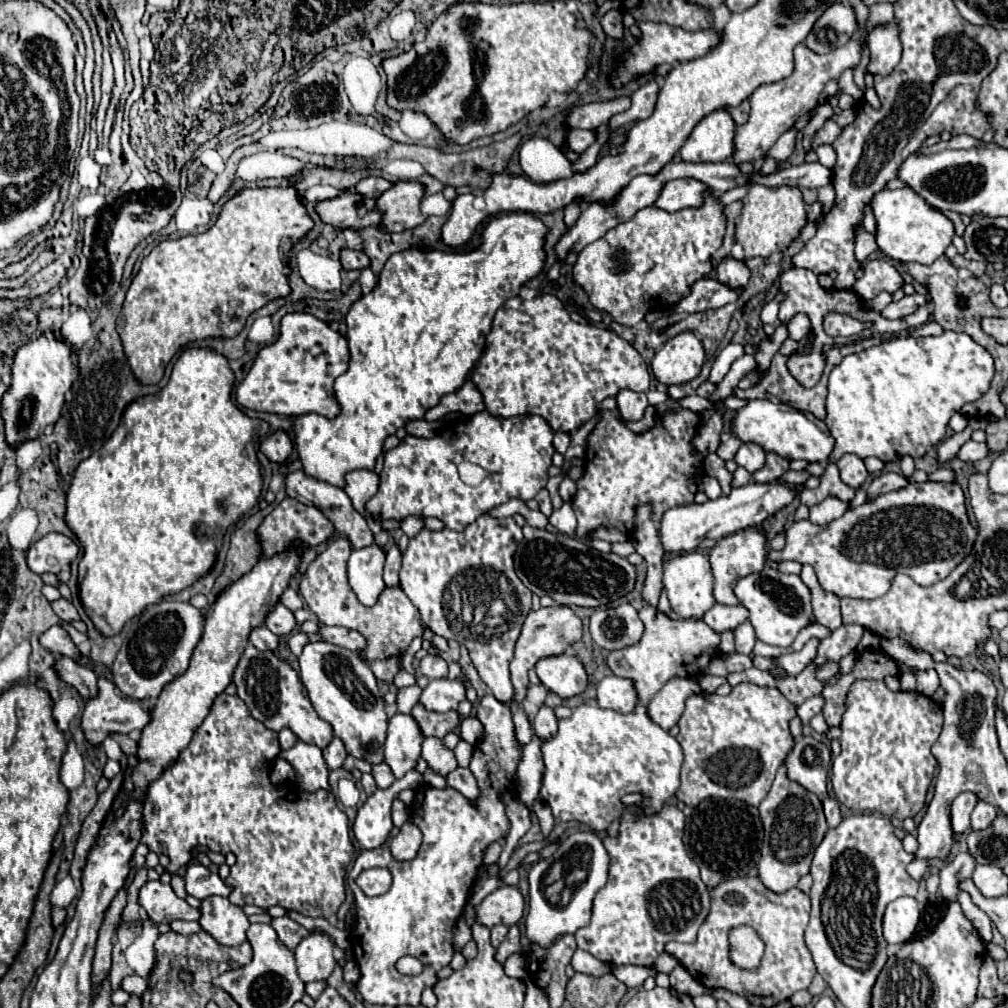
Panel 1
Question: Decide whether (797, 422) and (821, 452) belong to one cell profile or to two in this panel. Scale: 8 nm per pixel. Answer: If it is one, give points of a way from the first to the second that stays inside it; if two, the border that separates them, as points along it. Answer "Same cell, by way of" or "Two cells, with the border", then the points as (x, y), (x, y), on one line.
Same cell, by way of (806, 440)

